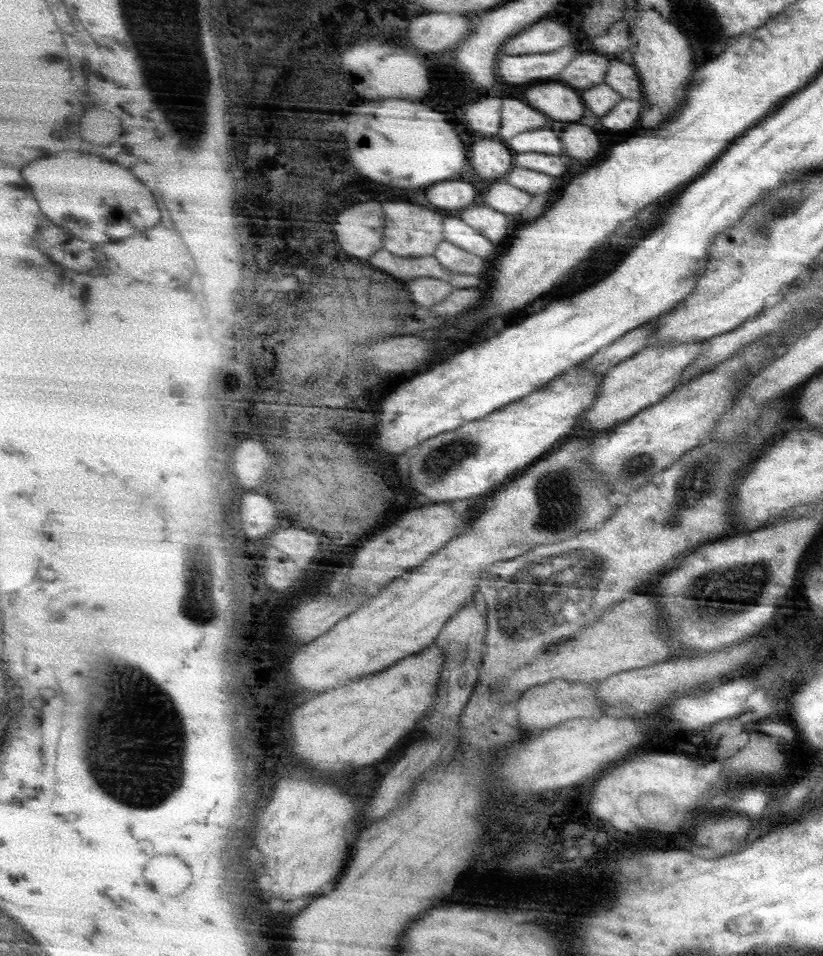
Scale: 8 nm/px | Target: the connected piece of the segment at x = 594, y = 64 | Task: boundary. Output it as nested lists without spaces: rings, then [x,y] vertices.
[[[577,53],[567,68],[560,74],[560,82],[576,89],[585,89],[604,82],[605,71],[610,60],[597,53]]]

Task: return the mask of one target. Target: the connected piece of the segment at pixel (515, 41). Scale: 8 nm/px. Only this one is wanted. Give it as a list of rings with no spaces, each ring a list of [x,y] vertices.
[[[541,20],[531,29],[509,39],[503,54],[519,56],[519,54],[547,54],[555,50],[559,52],[569,42],[567,24],[559,20]]]

